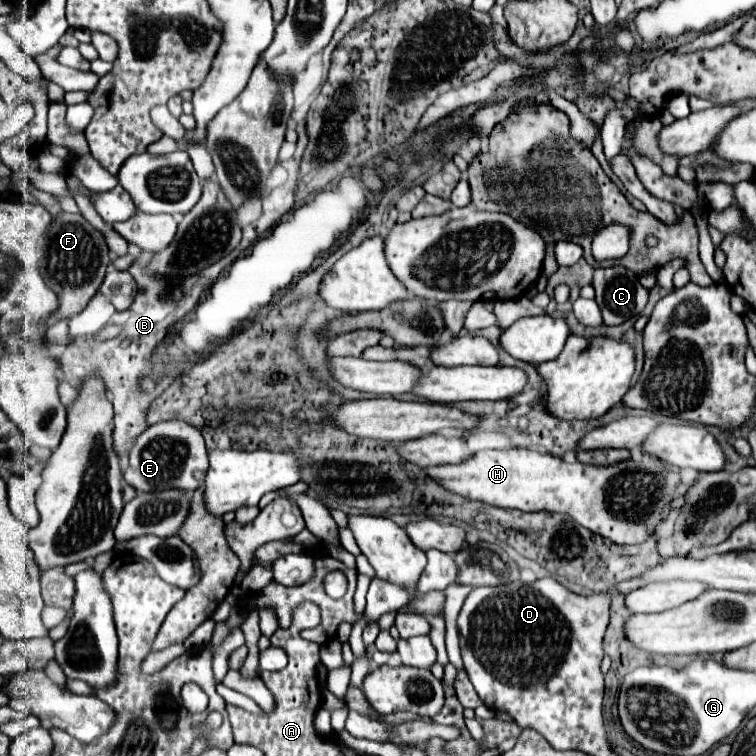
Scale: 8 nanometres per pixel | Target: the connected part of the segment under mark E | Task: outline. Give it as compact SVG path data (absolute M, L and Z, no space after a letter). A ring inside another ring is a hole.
M162 421L150 425L134 439L134 447L128 455L128 467L122 473L126 483L136 491L150 493L162 489L200 489L208 471L208 451L202 435L190 423L184 421Z

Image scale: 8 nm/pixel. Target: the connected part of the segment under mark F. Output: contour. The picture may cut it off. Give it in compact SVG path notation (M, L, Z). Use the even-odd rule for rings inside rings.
M58 213L52 217L46 233L38 241L38 271L46 285L58 295L58 309L50 315L50 323L78 315L92 295L100 289L108 267L108 245L104 235L94 229L80 213Z

